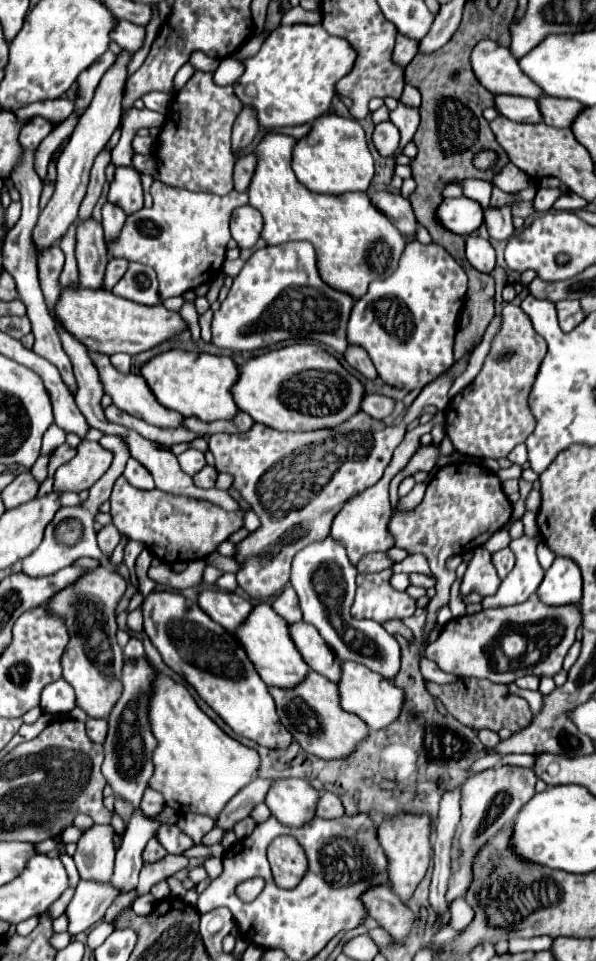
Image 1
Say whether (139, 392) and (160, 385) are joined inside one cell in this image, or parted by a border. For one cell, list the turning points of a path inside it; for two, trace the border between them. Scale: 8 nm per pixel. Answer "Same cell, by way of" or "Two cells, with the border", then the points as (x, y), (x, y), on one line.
Two cells, with the border (141, 376), (147, 381), (152, 394), (154, 394), (156, 400), (164, 408), (174, 410), (174, 412), (182, 414), (183, 417)

